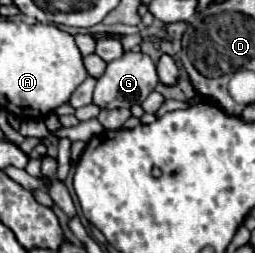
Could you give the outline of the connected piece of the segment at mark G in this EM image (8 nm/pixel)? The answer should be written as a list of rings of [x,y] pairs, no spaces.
[[[125,52],[121,58],[107,64],[105,74],[97,80],[93,102],[101,108],[121,108],[121,106],[129,108],[133,104],[141,104],[157,84],[159,84],[159,76],[157,76],[155,62],[143,52],[139,54]]]

